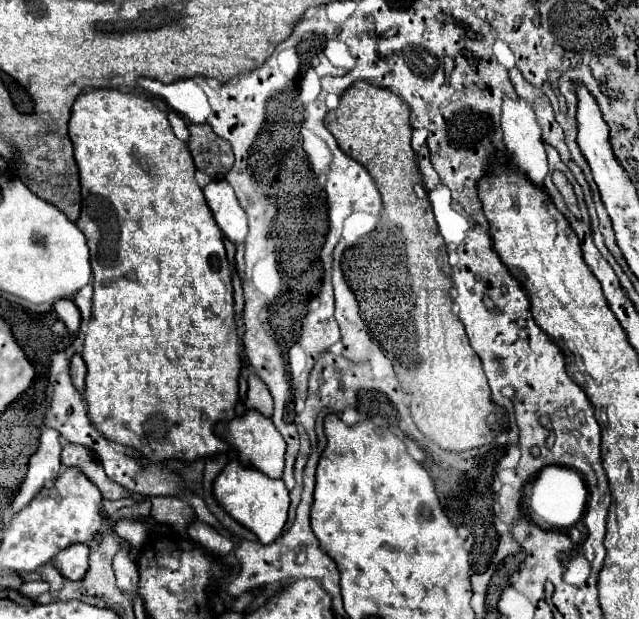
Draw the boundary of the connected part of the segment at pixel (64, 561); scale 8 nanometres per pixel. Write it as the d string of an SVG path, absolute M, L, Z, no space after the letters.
M73 544L65 550L61 550L55 558L53 564L59 568L59 572L67 580L81 580L89 568L89 546L87 544Z

